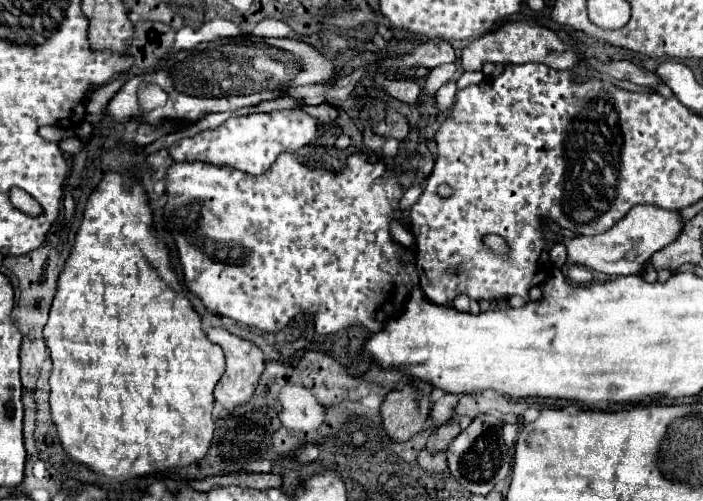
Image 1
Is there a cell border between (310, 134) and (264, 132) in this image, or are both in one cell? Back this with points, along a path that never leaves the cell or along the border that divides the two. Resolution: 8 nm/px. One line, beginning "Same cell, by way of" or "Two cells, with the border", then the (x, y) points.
Same cell, by way of (272, 126), (266, 134)

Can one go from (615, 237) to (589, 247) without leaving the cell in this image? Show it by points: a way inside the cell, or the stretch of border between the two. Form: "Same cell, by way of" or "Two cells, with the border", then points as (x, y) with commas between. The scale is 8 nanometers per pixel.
Same cell, by way of (594, 243)

